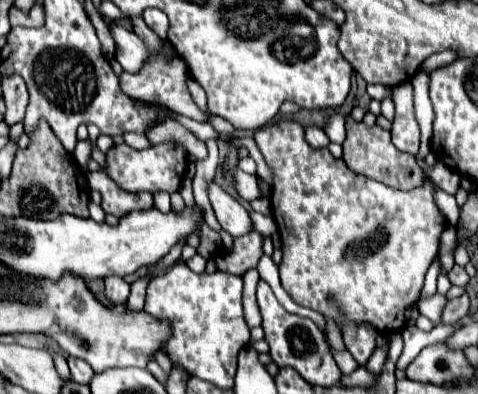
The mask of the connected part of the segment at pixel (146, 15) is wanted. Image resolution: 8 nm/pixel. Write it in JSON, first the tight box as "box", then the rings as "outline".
{"box":[142,9,168,39],"outline":[[[146,9],[144,13],[142,13],[142,19],[146,21],[146,25],[160,37],[160,39],[164,39],[166,35],[166,31],[168,31],[168,17],[164,15],[164,11],[160,11],[160,9]]]}

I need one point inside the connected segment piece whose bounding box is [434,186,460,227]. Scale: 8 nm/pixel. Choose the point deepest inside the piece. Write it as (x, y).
(447, 204)

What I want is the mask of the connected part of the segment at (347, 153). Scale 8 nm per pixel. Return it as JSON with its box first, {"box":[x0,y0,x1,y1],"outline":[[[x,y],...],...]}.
{"box":[342,115,424,191],"outline":[[[350,115],[346,117],[346,141],[342,143],[342,159],[348,165],[348,169],[352,169],[354,173],[360,173],[364,177],[376,179],[392,189],[402,189],[402,191],[410,191],[414,187],[420,187],[424,183],[424,173],[418,167],[414,157],[408,157],[406,153],[398,151],[394,147],[394,143],[390,141],[390,131],[384,131],[380,125],[374,127],[366,127],[362,121],[354,121]]]}

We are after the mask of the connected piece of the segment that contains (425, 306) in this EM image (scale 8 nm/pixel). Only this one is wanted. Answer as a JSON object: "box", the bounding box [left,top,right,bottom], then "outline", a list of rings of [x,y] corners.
{"box":[418,293,446,325],"outline":[[[434,293],[432,297],[426,297],[418,303],[420,314],[430,319],[435,325],[441,323],[442,309],[446,305],[446,297],[440,293]]]}

